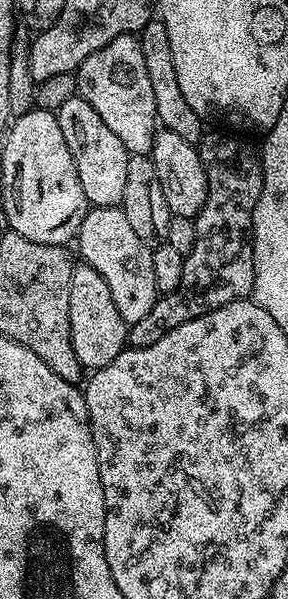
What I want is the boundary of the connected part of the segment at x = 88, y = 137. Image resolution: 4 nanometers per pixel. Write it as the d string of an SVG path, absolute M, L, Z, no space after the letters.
M81 96L67 99L63 107L56 109L59 127L67 138L67 147L71 147L71 155L75 159L75 171L79 171L79 183L83 187L83 195L90 206L98 209L111 209L120 206L123 190L127 187L127 163L130 154L119 143L119 138L99 119L99 111L91 107Z

